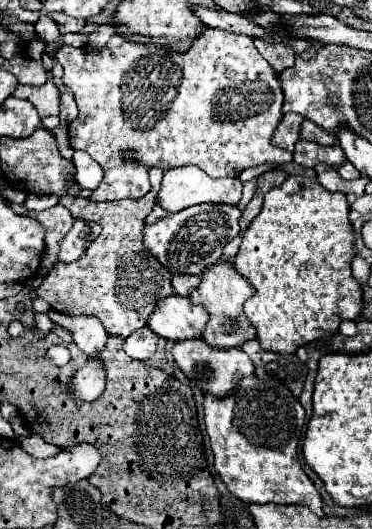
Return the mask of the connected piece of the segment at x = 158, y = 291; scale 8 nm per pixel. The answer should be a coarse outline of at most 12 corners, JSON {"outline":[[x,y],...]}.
{"outline":[[62,195],[72,217],[102,227],[74,263],[36,289],[66,315],[108,333],[142,329],[172,295],[172,275],[144,249],[142,199]]}

